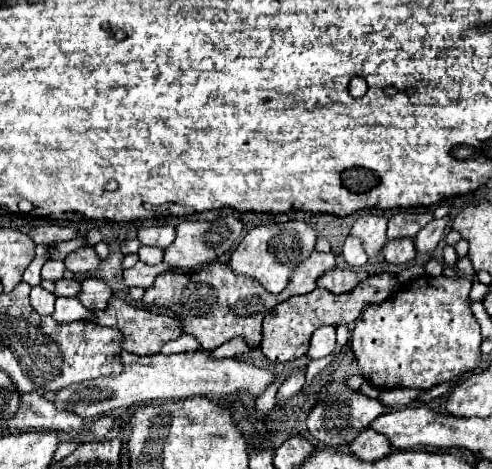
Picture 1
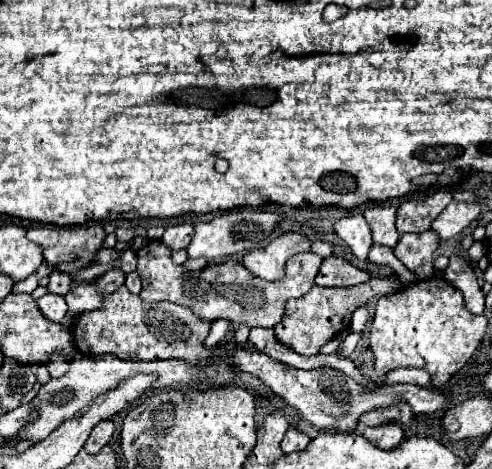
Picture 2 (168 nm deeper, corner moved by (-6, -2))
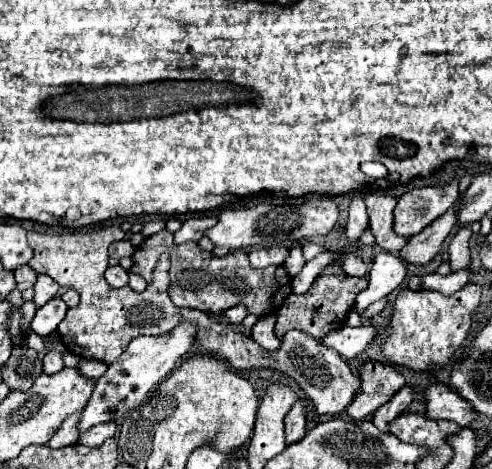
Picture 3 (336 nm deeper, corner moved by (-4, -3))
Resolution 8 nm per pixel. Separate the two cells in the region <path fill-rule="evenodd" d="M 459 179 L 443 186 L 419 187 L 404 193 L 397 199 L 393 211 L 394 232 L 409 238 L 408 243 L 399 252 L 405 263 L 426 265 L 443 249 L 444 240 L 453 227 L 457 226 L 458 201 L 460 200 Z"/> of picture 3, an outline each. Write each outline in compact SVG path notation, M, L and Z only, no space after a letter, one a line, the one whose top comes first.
M459 179L443 186L419 187L397 199L393 211L394 232L401 237L413 237L430 226L435 219L460 200Z
M454 204L418 235L410 237L405 247L400 250L399 257L406 264L412 263L415 266L429 263L443 249L444 240L452 228L457 226L458 209L457 204Z

